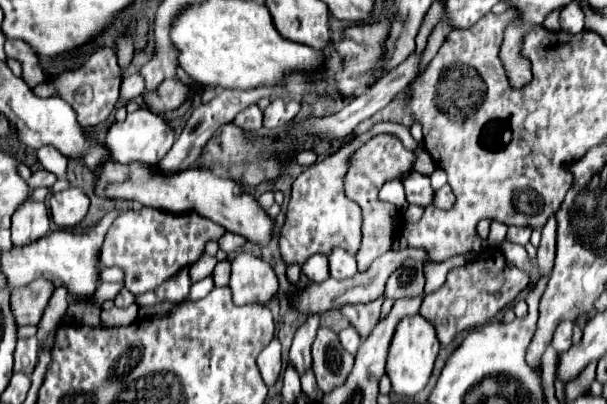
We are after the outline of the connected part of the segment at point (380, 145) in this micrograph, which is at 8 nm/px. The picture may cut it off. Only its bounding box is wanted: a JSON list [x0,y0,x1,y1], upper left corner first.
[344,135,416,271]

